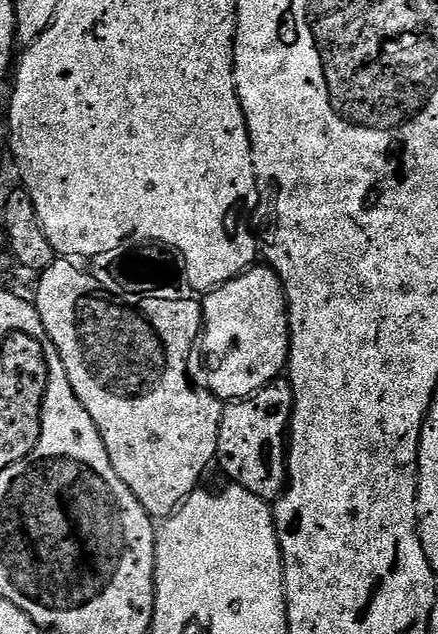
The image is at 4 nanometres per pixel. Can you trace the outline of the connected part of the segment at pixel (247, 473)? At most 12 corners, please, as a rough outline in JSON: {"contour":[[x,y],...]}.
{"contour":[[289,380],[223,404],[217,468],[273,503],[288,484]]}

